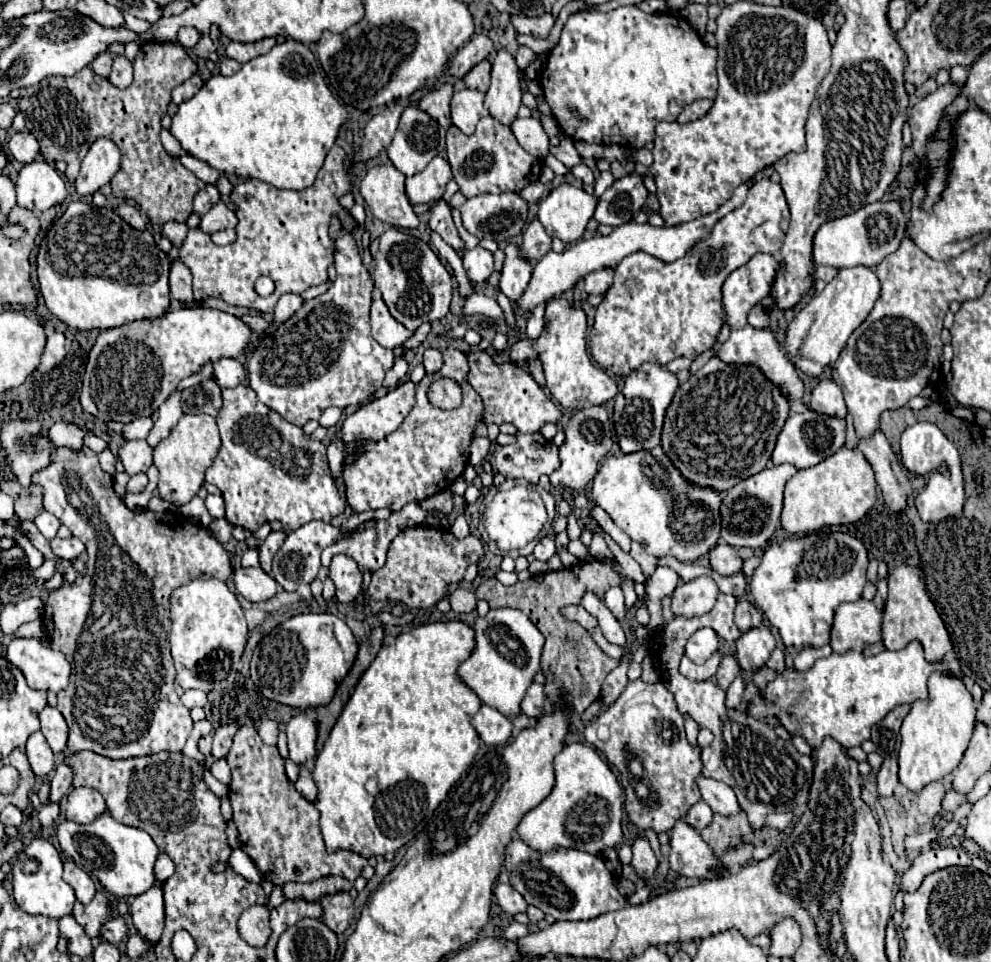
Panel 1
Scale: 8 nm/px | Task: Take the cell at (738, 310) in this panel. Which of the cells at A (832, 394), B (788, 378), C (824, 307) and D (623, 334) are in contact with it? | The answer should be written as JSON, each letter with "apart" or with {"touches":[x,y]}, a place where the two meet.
{"A":"apart","B":{"touches":[738,328]},"C":"apart","D":{"touches":[738,268]}}

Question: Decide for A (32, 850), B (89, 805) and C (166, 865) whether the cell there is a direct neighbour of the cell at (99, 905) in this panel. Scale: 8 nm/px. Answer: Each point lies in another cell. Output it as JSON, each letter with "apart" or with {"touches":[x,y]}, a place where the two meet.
{"A":{"touches":[72,908]},"B":"apart","C":"apart"}

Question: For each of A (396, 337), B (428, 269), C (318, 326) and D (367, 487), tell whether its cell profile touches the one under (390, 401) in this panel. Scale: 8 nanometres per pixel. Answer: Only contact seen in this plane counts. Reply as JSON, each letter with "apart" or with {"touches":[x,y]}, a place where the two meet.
{"A":"apart","B":"apart","C":{"touches":[365,401]},"D":{"touches":[387,435]}}

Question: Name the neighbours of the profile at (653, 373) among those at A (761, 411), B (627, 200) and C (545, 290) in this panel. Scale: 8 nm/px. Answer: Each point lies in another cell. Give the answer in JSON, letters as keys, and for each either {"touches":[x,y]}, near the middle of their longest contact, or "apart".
{"A":{"touches":[665,414]},"B":"apart","C":"apart"}

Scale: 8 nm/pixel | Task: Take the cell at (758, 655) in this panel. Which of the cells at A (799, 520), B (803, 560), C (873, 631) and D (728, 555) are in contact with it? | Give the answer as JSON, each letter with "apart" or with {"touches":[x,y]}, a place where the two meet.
{"A":"apart","B":{"touches":[769,625]},"C":"apart","D":"apart"}

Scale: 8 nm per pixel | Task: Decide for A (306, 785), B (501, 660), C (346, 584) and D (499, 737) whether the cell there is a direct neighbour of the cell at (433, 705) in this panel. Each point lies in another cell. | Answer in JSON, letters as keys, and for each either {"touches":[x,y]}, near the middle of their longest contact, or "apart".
{"A":{"touches":[313,782]},"B":{"touches":[465,660]},"C":"apart","D":{"touches":[473,725]}}

